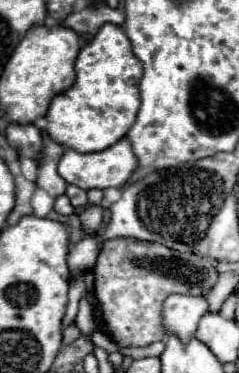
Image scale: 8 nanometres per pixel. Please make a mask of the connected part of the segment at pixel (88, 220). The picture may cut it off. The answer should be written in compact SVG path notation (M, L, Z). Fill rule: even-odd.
M86 206L84 212L80 212L80 222L82 222L82 230L88 232L88 234L94 234L100 230L102 226L102 212L104 208L102 206Z

